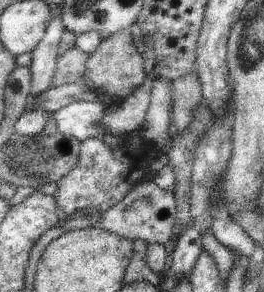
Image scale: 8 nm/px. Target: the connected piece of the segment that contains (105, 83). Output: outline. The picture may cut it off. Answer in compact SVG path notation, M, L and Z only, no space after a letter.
M122 29L104 39L97 49L89 55L82 80L91 84L97 91L104 91L107 96L103 102L110 104L119 101L123 96L134 92L146 78L143 71L143 58L134 48L131 30Z

